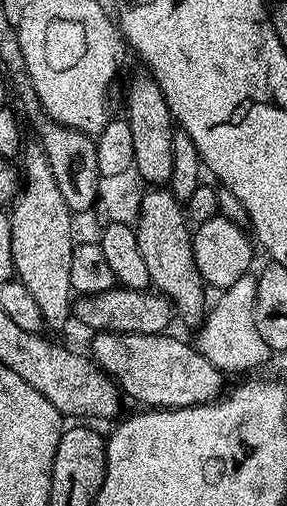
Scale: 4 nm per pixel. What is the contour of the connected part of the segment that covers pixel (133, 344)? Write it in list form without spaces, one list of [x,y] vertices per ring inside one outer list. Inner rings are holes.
[[[99,331],[93,336],[90,343],[89,354],[93,362],[97,363],[115,383],[118,384],[123,396],[131,395],[139,399],[139,404],[150,409],[165,409],[167,407],[195,407],[198,403],[209,403],[221,396],[223,372],[219,371],[208,357],[198,352],[197,346],[185,343],[177,339],[171,333],[161,335],[124,335],[116,331]]]

